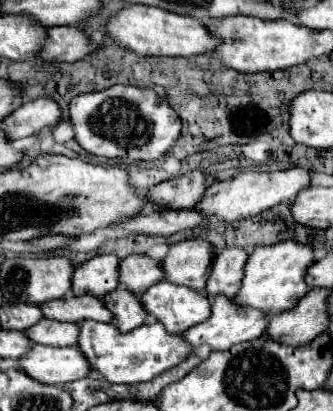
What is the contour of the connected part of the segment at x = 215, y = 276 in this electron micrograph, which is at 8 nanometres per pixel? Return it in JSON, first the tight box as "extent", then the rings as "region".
{"extent":[207,248,249,298],"region":[[[227,248],[219,252],[213,260],[207,292],[225,294],[233,298],[237,294],[237,288],[241,288],[241,276],[243,276],[247,258],[249,258],[249,252],[245,248]]]}

